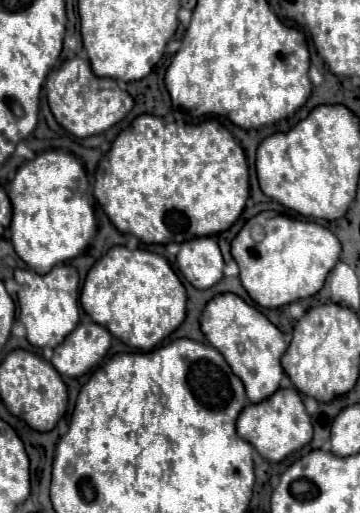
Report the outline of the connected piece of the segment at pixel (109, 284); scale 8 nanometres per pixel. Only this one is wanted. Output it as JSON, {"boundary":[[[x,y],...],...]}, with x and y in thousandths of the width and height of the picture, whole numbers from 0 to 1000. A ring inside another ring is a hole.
{"boundary":[[[314,480],[286,507],[247,526],[225,565],[225,596],[253,624],[292,635],[314,655],[383,682],[419,682],[431,671],[486,647],[514,624],[517,591],[517,565],[453,499],[408,487],[375,487],[369,495],[347,480]]]}

